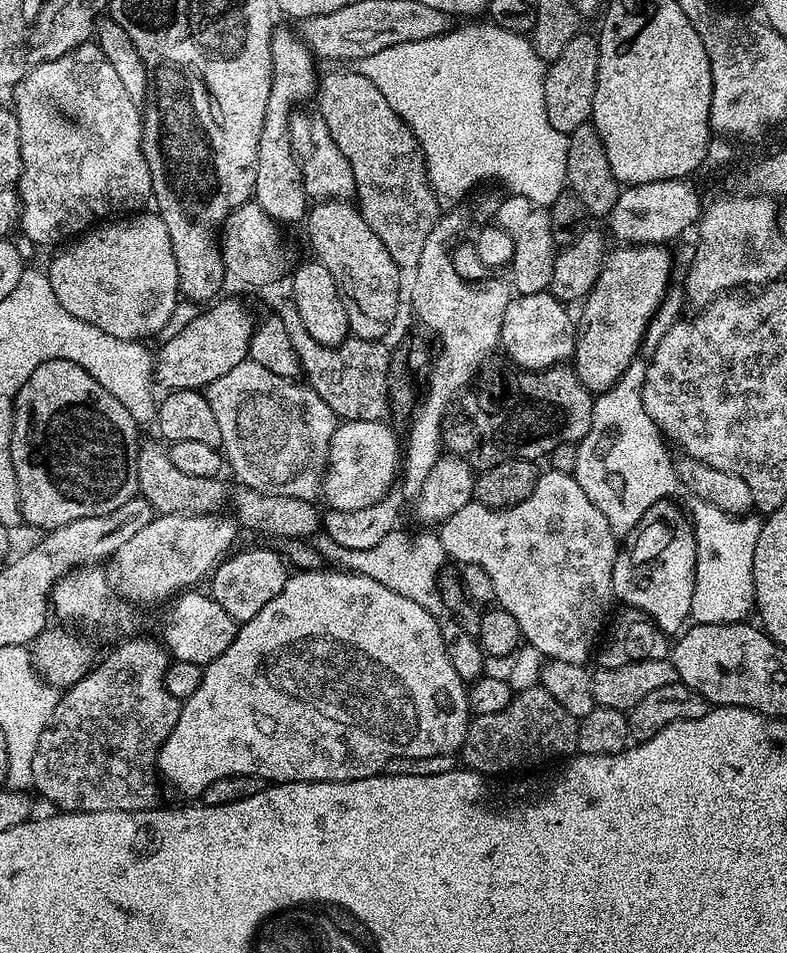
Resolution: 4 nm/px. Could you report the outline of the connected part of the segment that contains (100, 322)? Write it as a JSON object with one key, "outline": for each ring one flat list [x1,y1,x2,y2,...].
{"outline":[[144,210,111,222,97,223,61,248,64,249,46,267,46,275,54,290,54,298,62,302,64,309,70,310,74,318,82,318,84,322,98,326,98,330,114,334,119,340,144,342,149,339,147,336,159,337,162,326,170,322,170,314,174,314,174,306,182,296,170,230,166,230,166,222,162,222,159,214]]}

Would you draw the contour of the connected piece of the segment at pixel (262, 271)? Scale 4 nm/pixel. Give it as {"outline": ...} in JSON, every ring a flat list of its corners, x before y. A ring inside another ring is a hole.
{"outline":[[249,202,238,206,222,225,219,233,220,253,229,277,241,280,252,288,272,284,280,276,280,232,277,221,271,220,259,204]]}

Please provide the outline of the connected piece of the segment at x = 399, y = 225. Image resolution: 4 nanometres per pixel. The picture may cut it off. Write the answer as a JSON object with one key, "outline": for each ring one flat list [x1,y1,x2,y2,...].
{"outline":[[355,70,332,72,325,80,323,77,318,84,319,100,318,114,326,122,330,138,338,142,338,150,346,154,346,162,350,162,350,170,354,172,354,200,362,218,366,218,366,226,370,226,370,230,374,230,374,234,382,238,382,246,390,250,390,258,394,258,401,270,415,269,418,258,422,255,422,246,425,245,436,220,442,215,442,204,437,200,428,181,426,162,415,134,410,130,410,126,406,126,401,116,390,110,390,102,382,98,378,86,374,86,370,78]]}

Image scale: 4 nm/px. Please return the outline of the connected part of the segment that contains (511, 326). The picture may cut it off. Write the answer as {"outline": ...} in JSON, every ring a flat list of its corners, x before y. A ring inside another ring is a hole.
{"outline":[[551,292,517,295,506,306,499,347,523,371,543,371,563,363,575,355,577,327,570,320,565,301]]}

